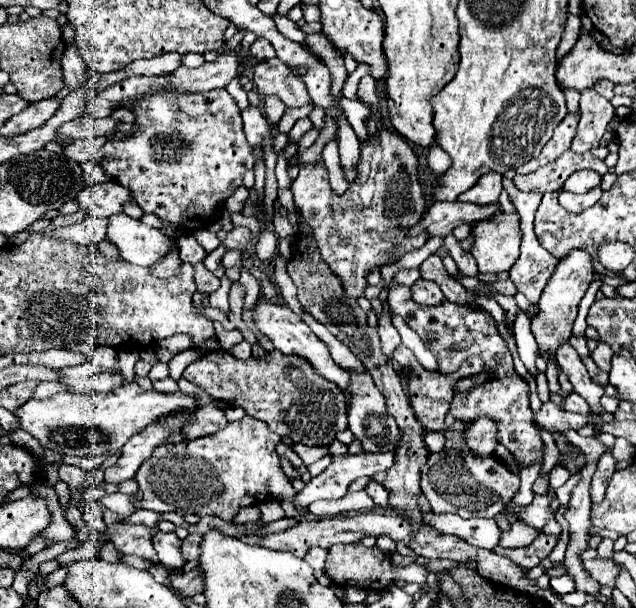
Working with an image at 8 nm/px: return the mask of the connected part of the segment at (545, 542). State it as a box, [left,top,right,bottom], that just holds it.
[494,532,560,568]

